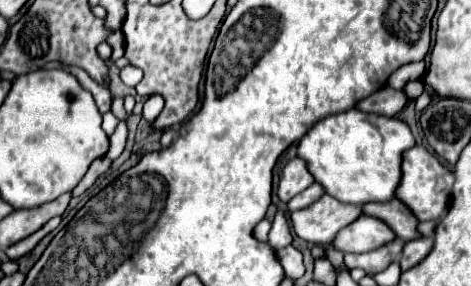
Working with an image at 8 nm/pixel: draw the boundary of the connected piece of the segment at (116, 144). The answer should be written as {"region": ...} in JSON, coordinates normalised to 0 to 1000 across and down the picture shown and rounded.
{"region":[[[268,416],[251,430],[246,458],[238,465],[234,479],[234,535],[225,549],[234,549],[238,563],[251,556],[251,542],[263,528],[263,507],[268,507],[268,479],[272,479],[272,444],[268,444]]]}

